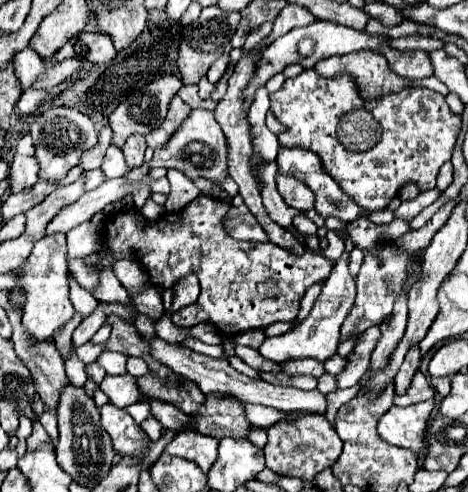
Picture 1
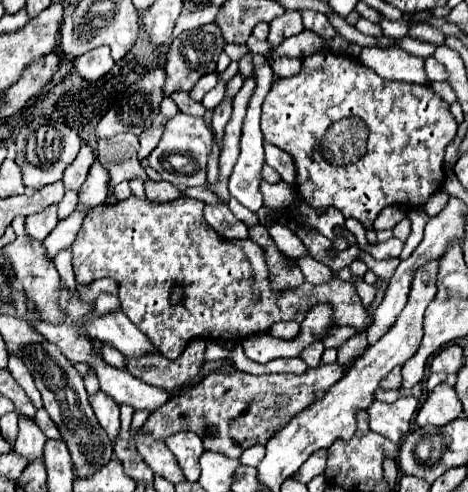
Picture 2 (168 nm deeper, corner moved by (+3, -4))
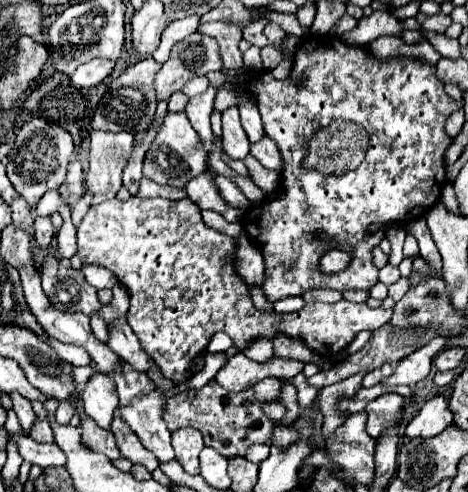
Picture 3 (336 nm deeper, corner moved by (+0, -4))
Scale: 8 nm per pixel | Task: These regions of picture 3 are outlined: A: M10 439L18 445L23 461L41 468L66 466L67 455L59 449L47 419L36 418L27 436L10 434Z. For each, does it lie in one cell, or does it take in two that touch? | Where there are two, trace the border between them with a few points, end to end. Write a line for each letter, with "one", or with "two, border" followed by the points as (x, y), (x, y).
A: two, border (27, 435), (37, 441), (54, 443)

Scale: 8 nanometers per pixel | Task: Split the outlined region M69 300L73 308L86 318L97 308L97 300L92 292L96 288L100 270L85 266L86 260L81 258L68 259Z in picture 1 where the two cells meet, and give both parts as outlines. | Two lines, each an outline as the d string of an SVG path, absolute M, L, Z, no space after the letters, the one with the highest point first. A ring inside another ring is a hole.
M81 258L68 259L67 262L68 271L72 274L76 283L79 283L84 290L87 290L90 293L94 292L99 279L99 268L93 270L93 268L85 266L85 263L87 262Z
M68 273L69 277L69 300L73 304L73 308L81 313L83 318L86 318L97 308L97 300L93 297L92 293L87 290L84 290L79 283L76 283L76 280Z

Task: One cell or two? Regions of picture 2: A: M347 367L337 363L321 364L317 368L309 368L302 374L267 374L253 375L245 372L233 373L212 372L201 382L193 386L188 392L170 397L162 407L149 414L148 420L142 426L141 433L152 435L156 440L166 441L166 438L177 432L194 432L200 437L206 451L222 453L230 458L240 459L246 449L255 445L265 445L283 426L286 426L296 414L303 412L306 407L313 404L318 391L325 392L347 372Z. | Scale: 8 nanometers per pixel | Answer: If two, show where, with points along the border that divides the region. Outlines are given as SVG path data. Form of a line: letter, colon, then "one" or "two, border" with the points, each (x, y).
A: one

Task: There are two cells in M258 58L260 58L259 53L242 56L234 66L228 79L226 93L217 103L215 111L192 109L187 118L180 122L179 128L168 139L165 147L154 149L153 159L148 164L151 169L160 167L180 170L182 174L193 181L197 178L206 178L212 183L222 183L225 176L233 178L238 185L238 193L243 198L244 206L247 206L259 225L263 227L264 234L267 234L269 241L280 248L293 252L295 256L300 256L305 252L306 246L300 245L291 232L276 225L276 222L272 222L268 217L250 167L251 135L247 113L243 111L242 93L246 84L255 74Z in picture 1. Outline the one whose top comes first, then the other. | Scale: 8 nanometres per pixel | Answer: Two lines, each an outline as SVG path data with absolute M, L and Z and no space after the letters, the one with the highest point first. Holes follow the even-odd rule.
M259 53L242 56L236 66L234 66L234 70L228 79L226 93L215 107L215 121L218 122L220 130L223 131L223 135L227 140L227 176L233 178L236 185L238 185L238 193L241 195L241 198L243 198L244 206L247 206L251 214L253 214L259 222L259 225L263 227L264 234L267 234L269 241L280 248L293 252L295 256L300 256L305 252L306 246L300 245L299 241L296 241L295 236L293 236L291 232L276 225L276 222L272 222L271 218L268 217L267 211L265 211L263 207L260 190L257 189L256 180L250 167L250 158L252 154L251 135L249 122L247 121L247 113L244 113L243 111L242 93L243 90L245 90L246 84L251 80L253 74L255 74L258 58L260 58Z
M192 109L187 118L180 122L165 147L154 149L153 159L148 164L151 169L160 167L180 170L193 181L206 178L212 183L222 183L228 175L227 156L227 140L215 121L214 111Z

